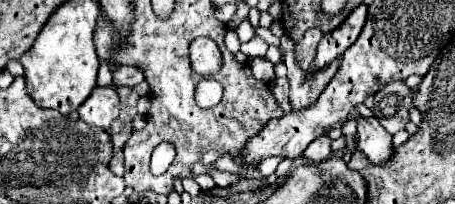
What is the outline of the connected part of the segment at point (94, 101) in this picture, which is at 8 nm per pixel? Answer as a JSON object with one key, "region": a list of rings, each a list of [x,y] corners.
{"region":[[[114,85],[96,87],[92,91],[92,95],[80,105],[78,113],[80,113],[80,119],[86,121],[88,125],[94,125],[100,129],[110,129],[110,123],[120,113],[118,91],[114,89]]]}

